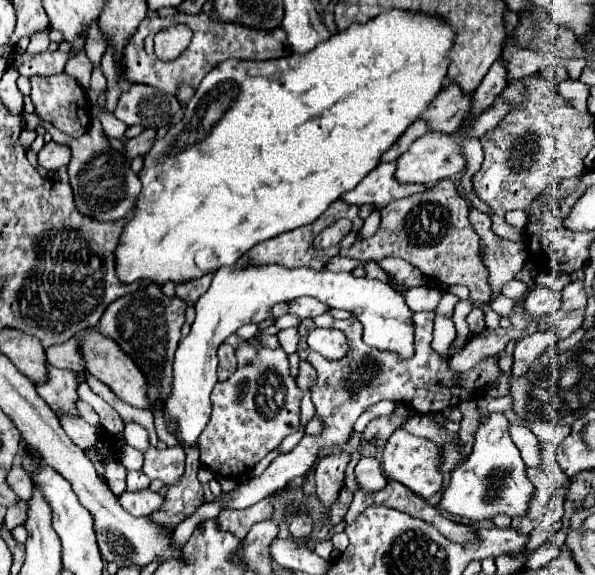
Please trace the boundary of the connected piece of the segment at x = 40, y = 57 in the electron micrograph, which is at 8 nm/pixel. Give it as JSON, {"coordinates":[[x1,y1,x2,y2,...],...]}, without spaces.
{"coordinates":[[45,50,41,54,27,54,27,52,23,52,21,54,19,74,27,76,27,78,31,78,35,74,39,74,39,76,61,74,69,58,73,58,71,50,69,52,61,52,61,50,49,52,49,50]]}

